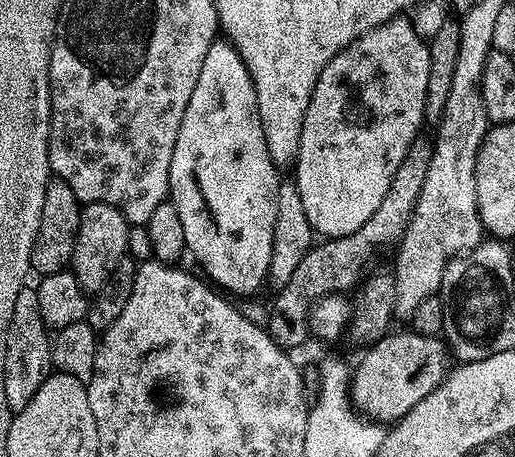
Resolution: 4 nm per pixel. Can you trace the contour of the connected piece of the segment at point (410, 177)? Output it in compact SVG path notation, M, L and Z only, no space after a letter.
M416 138L410 149L406 149L406 157L402 157L402 165L398 165L398 173L394 173L394 181L390 181L390 189L386 189L386 197L382 197L374 217L370 217L362 229L346 237L317 242L306 253L306 257L298 261L298 269L290 273L290 281L283 283L277 290L280 292L272 303L272 312L266 322L268 336L277 345L285 349L302 346L310 339L309 321L314 304L328 295L350 290L379 251L387 247L395 248L399 244L412 220L418 193L422 193L422 184L426 182L426 169L430 169L434 143L431 138L424 138Z

